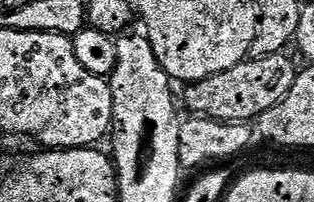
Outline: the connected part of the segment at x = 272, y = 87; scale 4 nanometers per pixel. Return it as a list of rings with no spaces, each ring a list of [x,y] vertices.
[[[284,53],[256,57],[250,62],[242,60],[229,70],[186,85],[185,102],[193,109],[192,113],[217,122],[245,124],[273,106],[289,90],[295,77],[295,69],[285,59]]]

